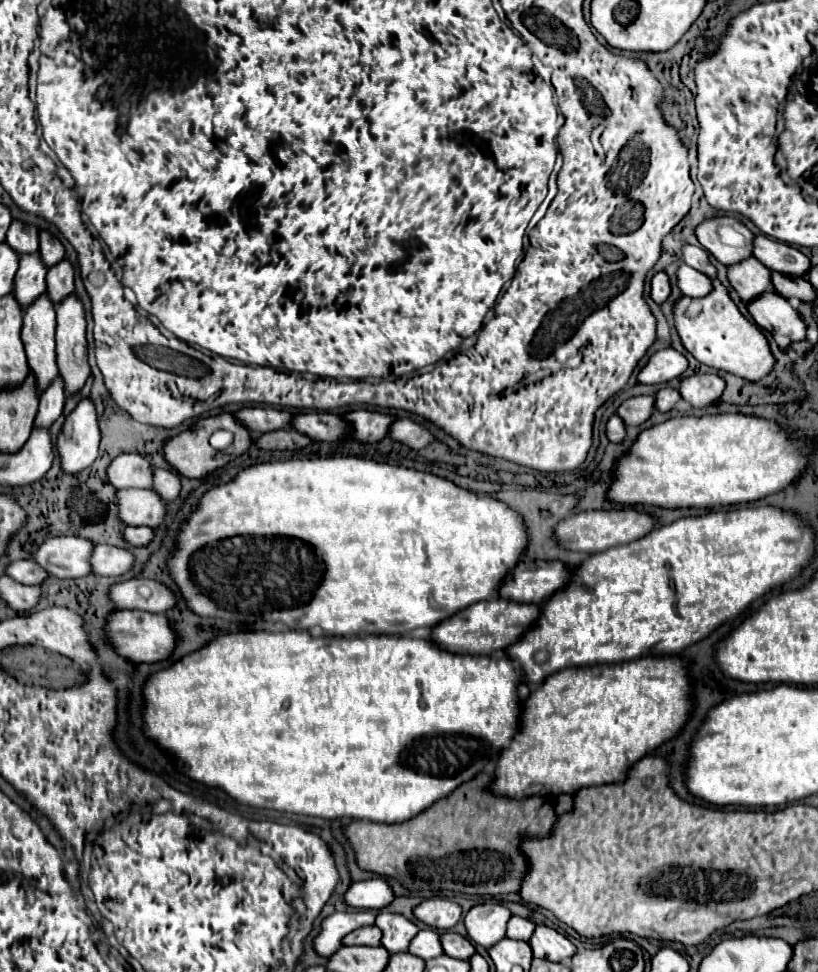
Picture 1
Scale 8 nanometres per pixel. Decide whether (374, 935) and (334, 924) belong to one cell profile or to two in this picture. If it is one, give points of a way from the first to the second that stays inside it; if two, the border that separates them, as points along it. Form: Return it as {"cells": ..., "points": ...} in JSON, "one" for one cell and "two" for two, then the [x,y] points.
{"cells":"two","points":[[343,945],[341,943],[342,938],[344,936],[347,936],[350,932],[353,932],[356,928],[361,928],[363,925],[373,925]]}

